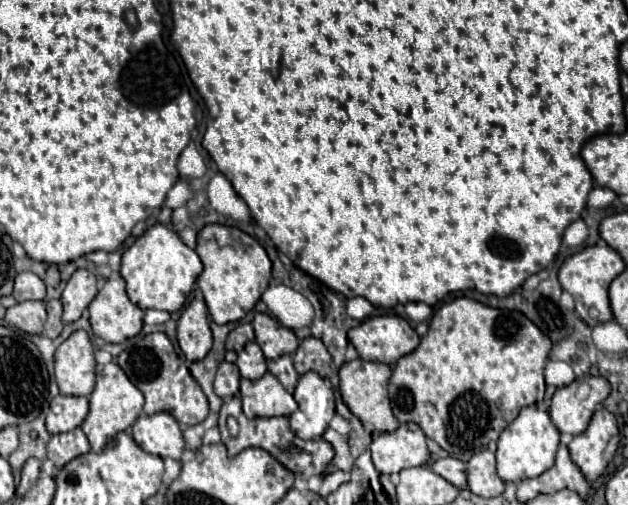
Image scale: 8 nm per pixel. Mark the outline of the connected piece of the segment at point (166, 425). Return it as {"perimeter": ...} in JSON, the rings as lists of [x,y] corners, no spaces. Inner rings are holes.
{"perimeter":[[[156,413],[156,415],[142,415],[132,425],[134,441],[152,455],[158,457],[172,457],[180,461],[184,451],[184,437],[180,431],[178,421],[170,417],[170,413]]]}

